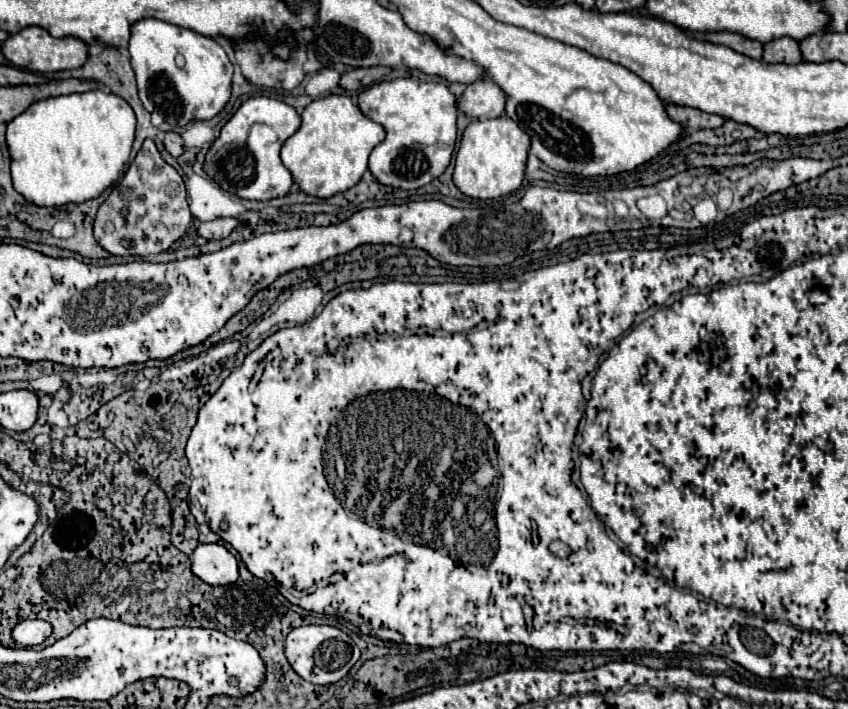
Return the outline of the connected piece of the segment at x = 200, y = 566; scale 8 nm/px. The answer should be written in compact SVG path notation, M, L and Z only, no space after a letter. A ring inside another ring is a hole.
M197 545L191 563L193 573L207 585L229 585L239 579L237 559L223 545Z

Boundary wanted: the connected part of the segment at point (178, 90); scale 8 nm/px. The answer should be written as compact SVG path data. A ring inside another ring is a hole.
M141 19L131 25L131 39L127 45L131 65L137 77L139 97L147 111L163 113L165 121L177 129L191 121L203 121L215 117L231 97L231 75L233 63L229 61L225 49L191 29L177 27L159 19ZM175 57L185 57L185 73L183 67L177 67Z

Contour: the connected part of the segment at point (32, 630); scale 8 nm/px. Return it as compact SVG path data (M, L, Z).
M25 619L17 623L11 631L11 637L19 647L35 647L43 643L49 635L51 635L51 625L41 619Z

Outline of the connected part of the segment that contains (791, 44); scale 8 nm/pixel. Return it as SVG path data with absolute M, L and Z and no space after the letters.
M781 37L765 43L763 61L765 63L801 63L803 55L799 53L799 41L791 41L791 37Z

